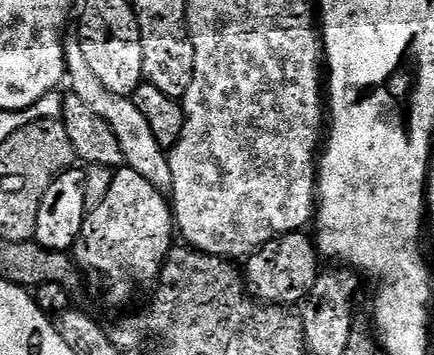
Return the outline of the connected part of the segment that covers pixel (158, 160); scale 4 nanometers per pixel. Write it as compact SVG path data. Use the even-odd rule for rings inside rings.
M65 36L64 71L67 84L72 84L69 85L70 91L74 95L78 95L78 99L82 99L82 103L86 103L86 107L90 107L90 111L94 111L94 115L98 115L98 119L110 123L110 131L114 131L114 135L118 139L118 147L122 147L124 165L138 171L138 175L142 175L142 179L146 179L147 182L154 183L156 189L171 190L172 176L170 175L168 153L160 146L158 139L154 139L154 134L150 132L146 118L138 112L138 107L134 107L134 103L129 98L114 95L114 91L107 89L96 78L94 70L90 68L84 52L82 52L79 36Z

